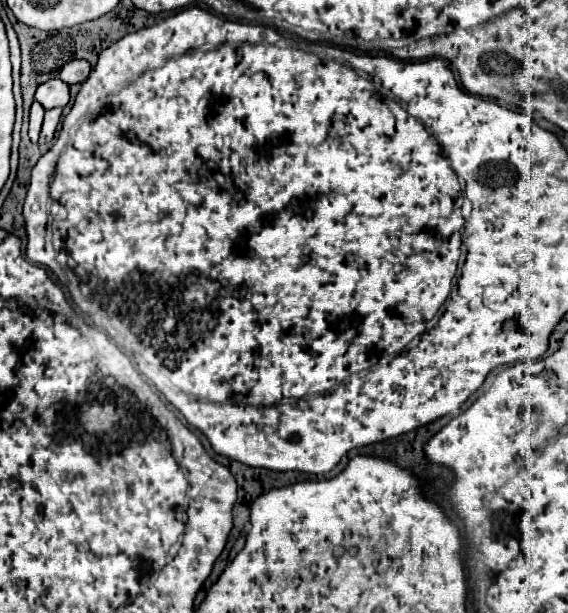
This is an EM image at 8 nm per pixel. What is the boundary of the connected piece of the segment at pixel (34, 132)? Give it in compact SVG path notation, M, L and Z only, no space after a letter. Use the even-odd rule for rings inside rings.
M36 101L30 107L30 127L28 127L28 137L30 141L38 141L38 133L42 127L42 117L44 117L44 109L42 105L38 105Z

